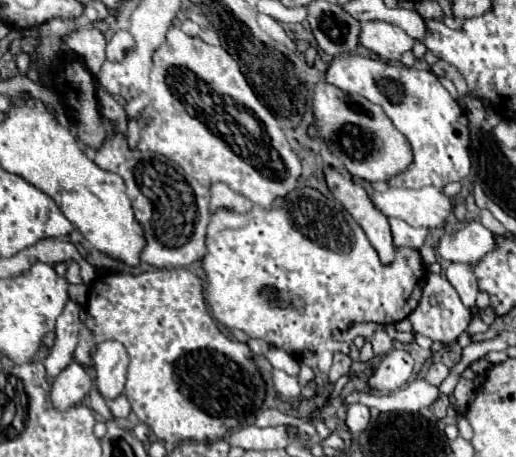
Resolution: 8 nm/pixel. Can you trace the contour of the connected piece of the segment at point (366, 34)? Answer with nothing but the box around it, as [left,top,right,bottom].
[361,20,415,62]

